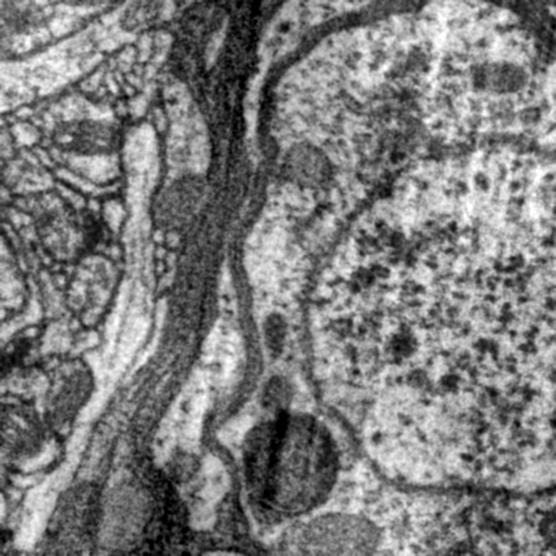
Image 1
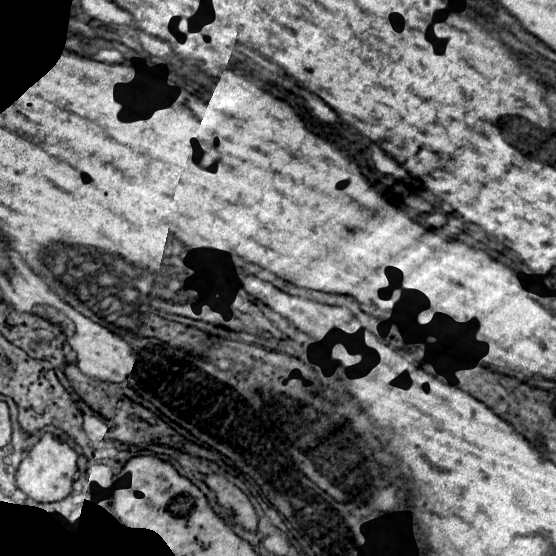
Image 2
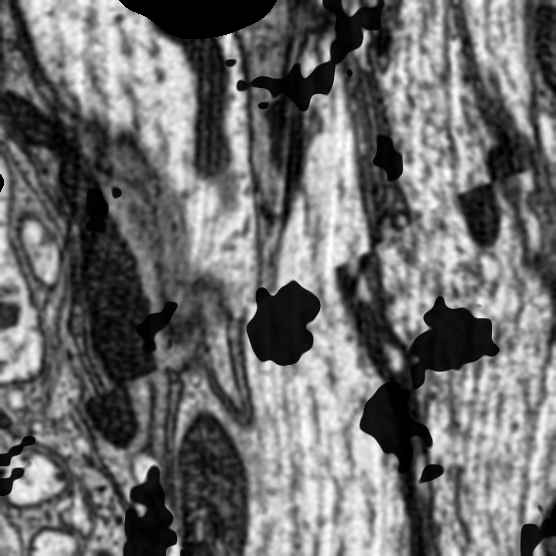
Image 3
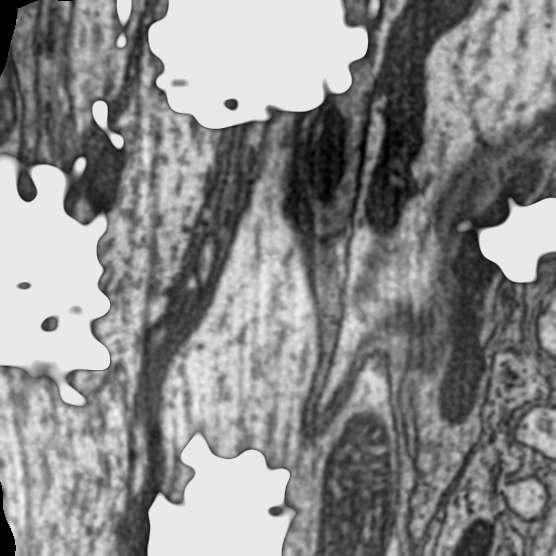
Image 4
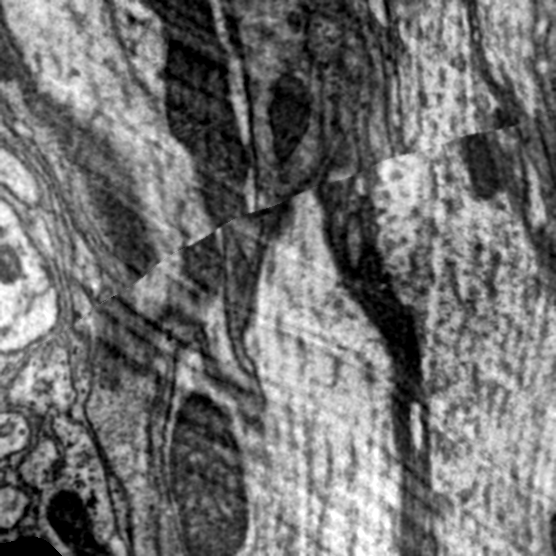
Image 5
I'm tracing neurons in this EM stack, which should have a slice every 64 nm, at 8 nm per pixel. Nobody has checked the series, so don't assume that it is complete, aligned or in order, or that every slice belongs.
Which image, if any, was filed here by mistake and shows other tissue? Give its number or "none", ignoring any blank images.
1

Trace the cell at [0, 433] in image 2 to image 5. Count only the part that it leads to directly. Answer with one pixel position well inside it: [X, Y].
[8, 506]

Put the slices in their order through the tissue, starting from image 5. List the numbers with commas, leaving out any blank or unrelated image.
5, 4, 3, 2

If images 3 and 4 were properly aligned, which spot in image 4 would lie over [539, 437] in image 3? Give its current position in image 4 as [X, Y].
[8, 400]

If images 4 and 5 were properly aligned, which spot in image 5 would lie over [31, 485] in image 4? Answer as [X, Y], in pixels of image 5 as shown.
[528, 455]

